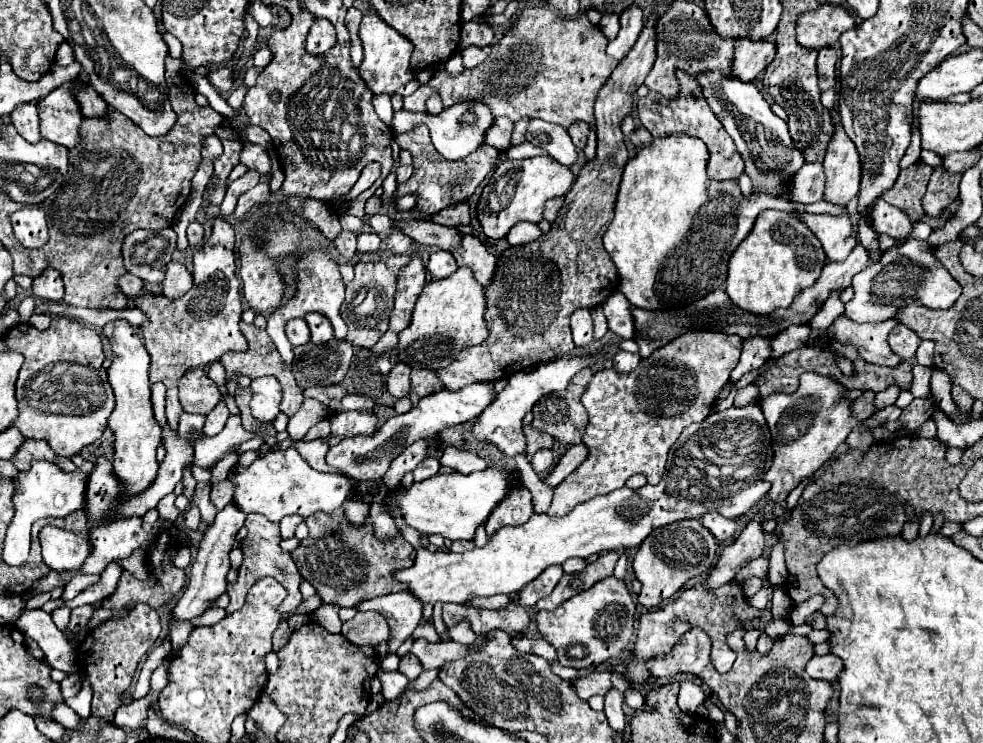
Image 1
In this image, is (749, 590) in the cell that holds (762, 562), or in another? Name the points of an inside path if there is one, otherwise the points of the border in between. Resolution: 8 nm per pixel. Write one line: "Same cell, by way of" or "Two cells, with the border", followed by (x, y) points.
Two cells, with the border (742, 583), (750, 577), (758, 577), (763, 580)

